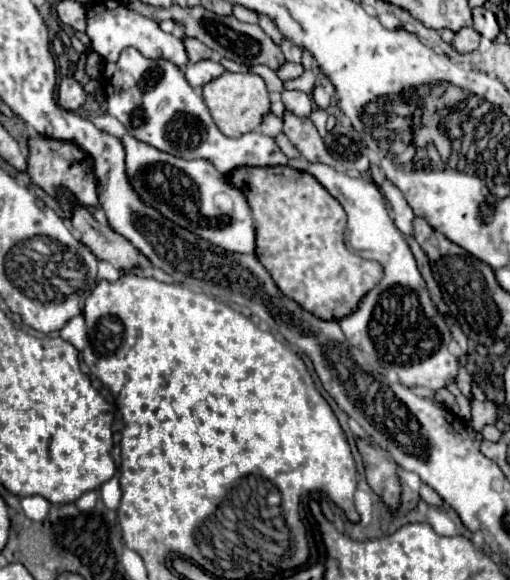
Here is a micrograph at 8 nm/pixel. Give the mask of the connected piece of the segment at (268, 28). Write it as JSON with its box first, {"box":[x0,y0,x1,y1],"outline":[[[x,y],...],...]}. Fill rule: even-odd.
{"box":[258,16,284,44],"outline":[[[260,16],[260,20],[258,20],[258,26],[276,42],[276,44],[282,44],[282,40],[284,40],[284,36],[278,32],[278,28],[274,26],[274,22],[268,18],[268,16]]]}

